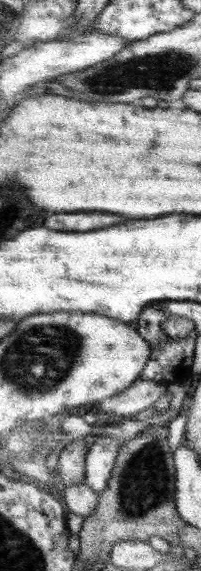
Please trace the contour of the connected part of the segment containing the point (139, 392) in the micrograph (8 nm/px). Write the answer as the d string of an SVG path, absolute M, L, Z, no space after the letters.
M138 379L127 391L119 393L111 399L99 404L104 413L114 417L137 415L145 408L154 406L162 396L167 394L167 384L159 384L153 380Z

